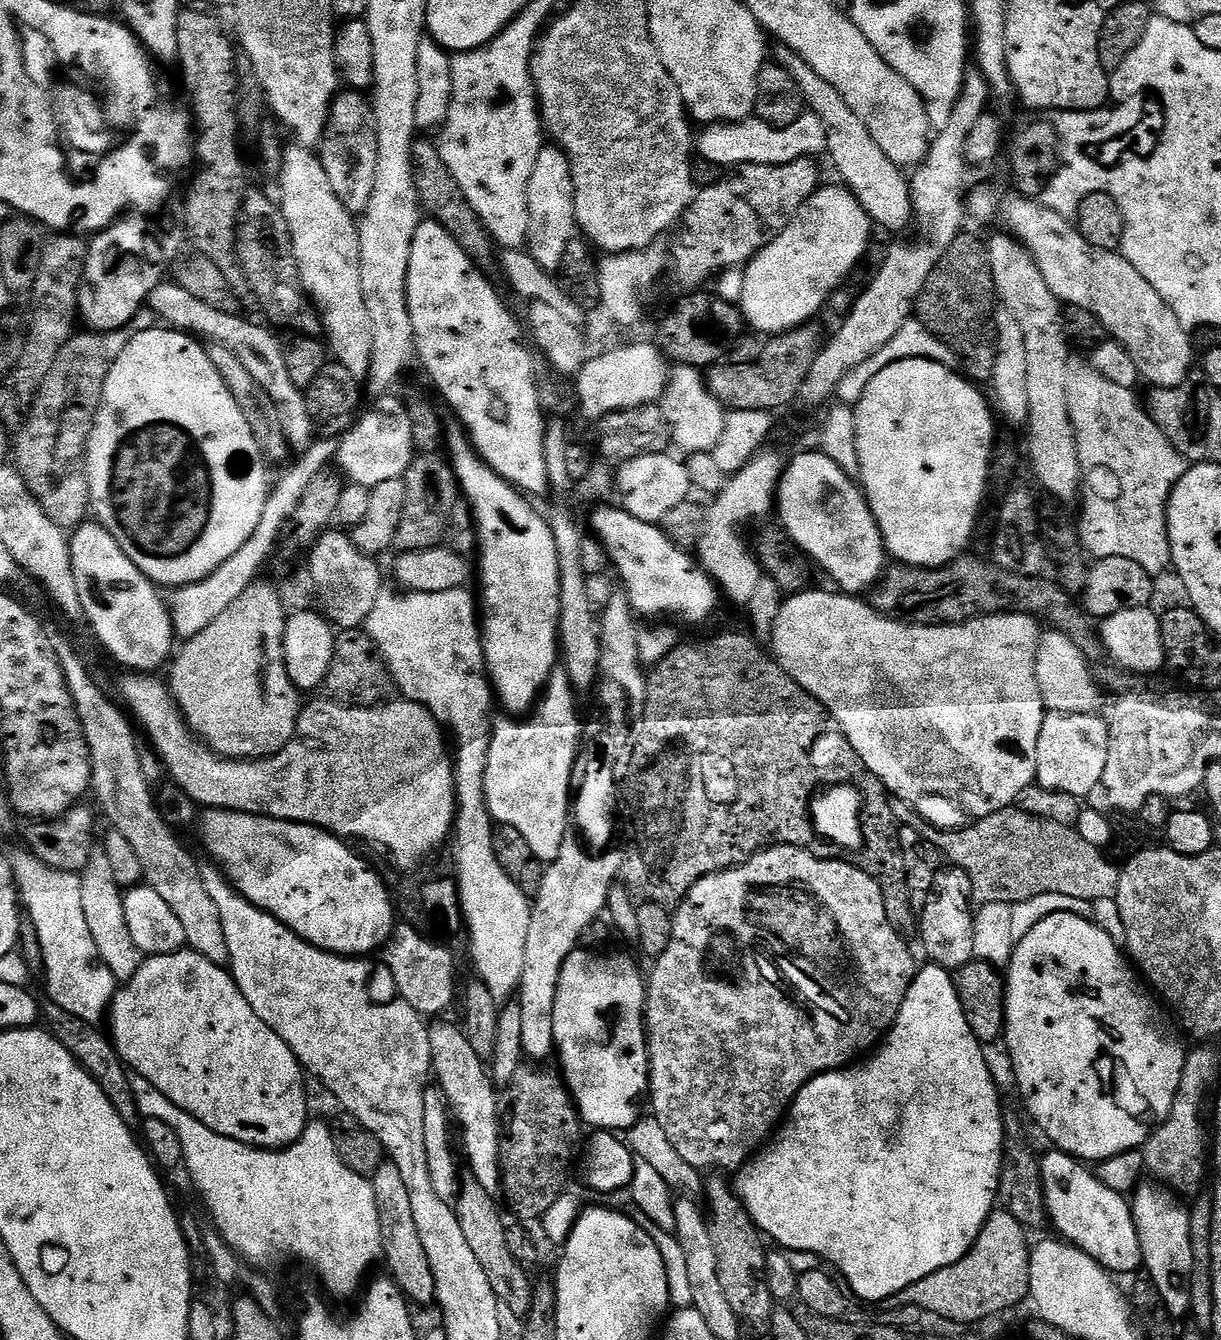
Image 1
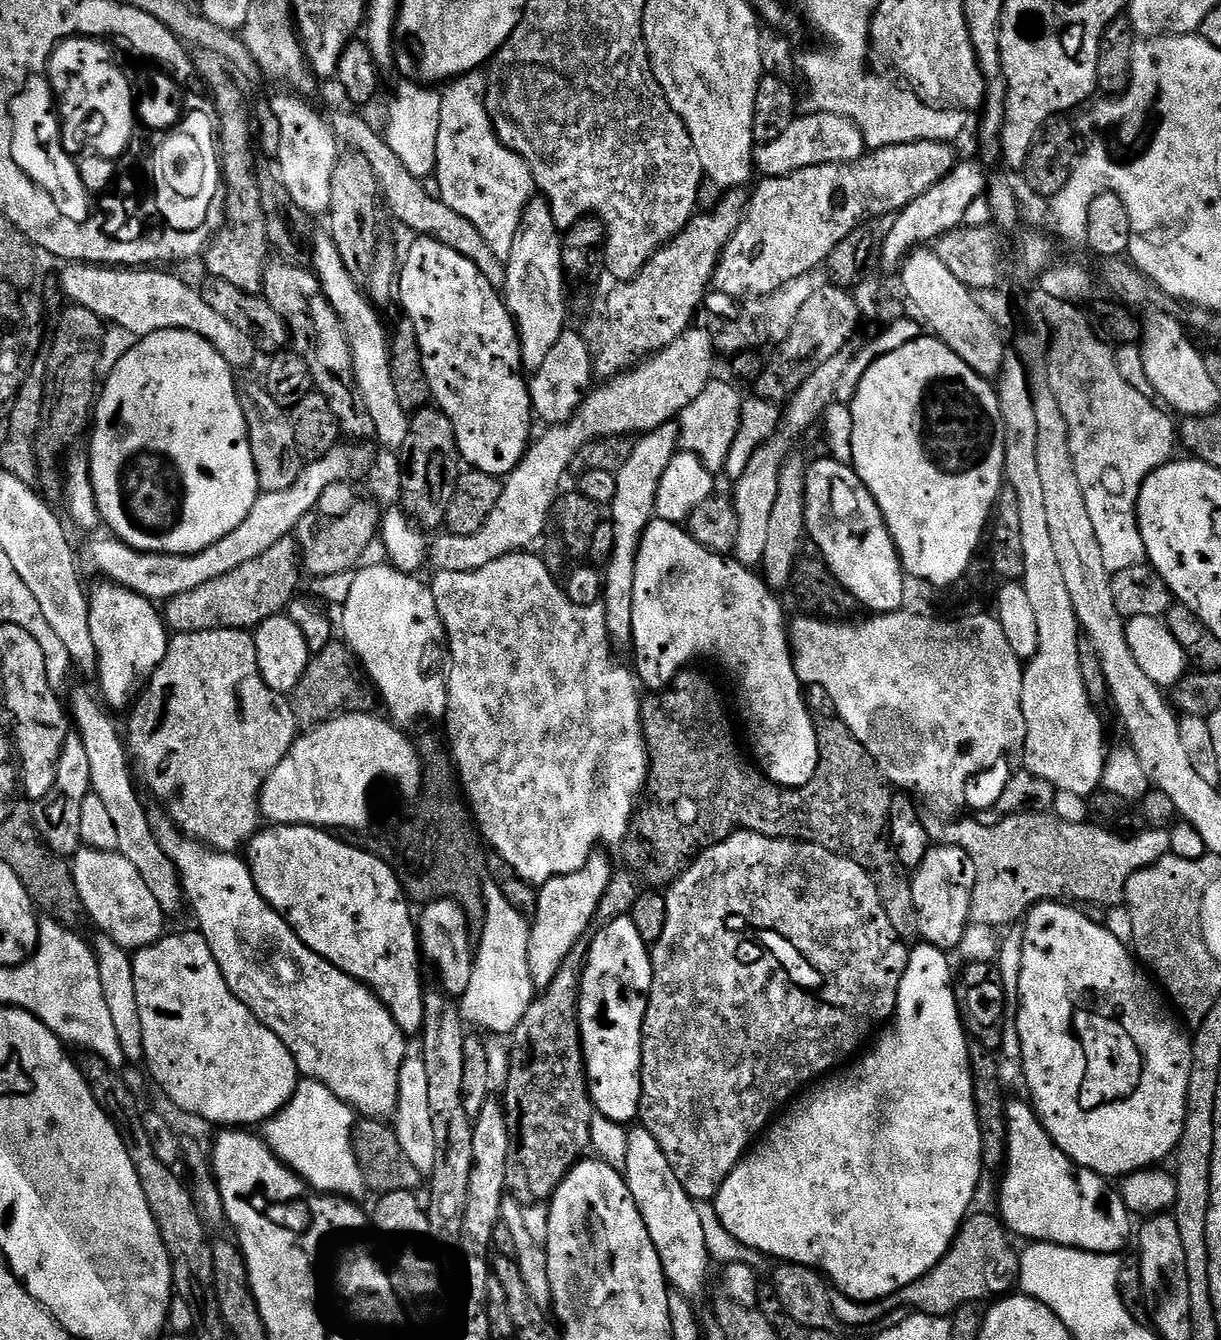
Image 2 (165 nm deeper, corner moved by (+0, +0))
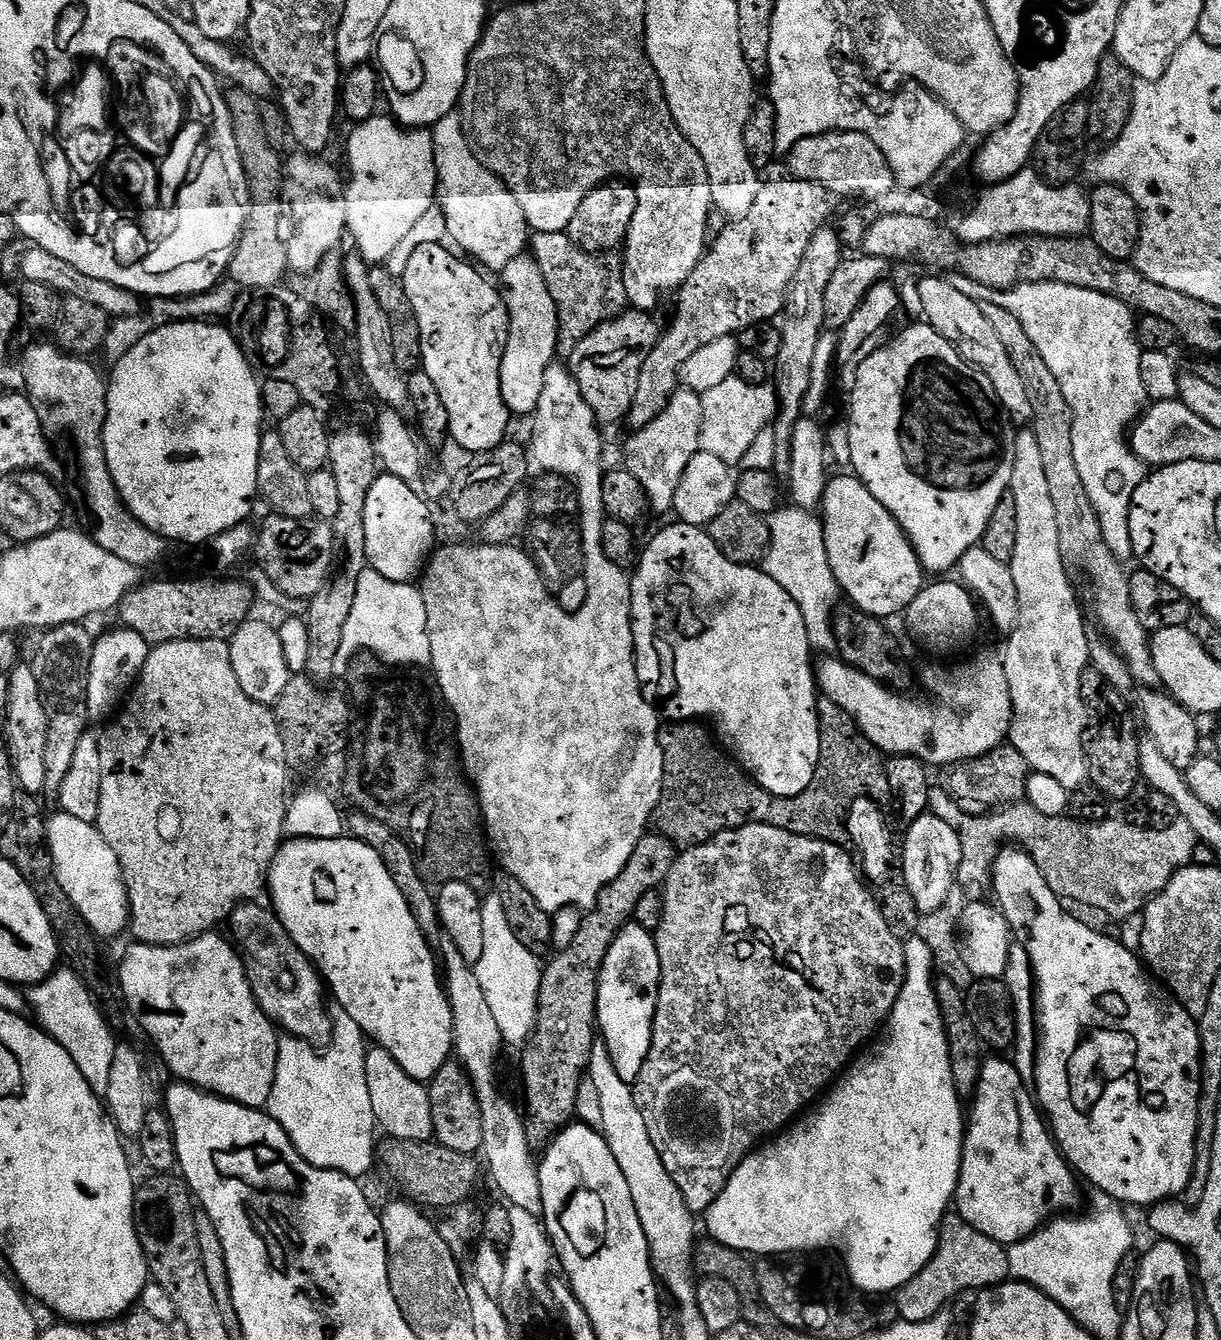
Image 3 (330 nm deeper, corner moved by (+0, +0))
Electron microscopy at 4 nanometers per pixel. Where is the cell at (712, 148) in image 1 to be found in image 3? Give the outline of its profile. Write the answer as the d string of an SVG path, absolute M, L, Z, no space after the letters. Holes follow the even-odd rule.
M830 132L823 133L820 136L802 138L802 142L798 142L787 152L786 160L788 160L787 175L789 177L821 184L823 188L828 189L829 192L837 194L842 198L843 196L860 196L856 198L863 198L865 201L875 202L882 198L882 194L887 194L897 187L894 174L891 173L891 168L887 164L887 160L883 156L882 151L880 151L878 146L870 138L863 136L861 133Z

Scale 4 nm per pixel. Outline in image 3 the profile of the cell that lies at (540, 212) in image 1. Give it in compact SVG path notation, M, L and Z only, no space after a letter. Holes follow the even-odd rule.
M528 254L514 258L514 262L510 262L510 266L499 273L498 287L508 311L508 341L502 354L500 371L502 402L506 402L513 417L531 417L538 406L538 398L542 398L542 382L546 378L546 370L558 356L556 344L560 340L560 319L556 313L556 303L554 298L550 298L550 290L546 286L546 278L542 278L542 270L538 270L536 261Z

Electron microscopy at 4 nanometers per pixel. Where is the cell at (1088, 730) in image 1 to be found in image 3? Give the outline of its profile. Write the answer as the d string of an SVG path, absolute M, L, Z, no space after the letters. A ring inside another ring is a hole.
M1020 430L1016 432L1016 441L1014 442L1014 474L1012 475L1012 486L1010 491L1014 494L1014 503L1018 509L1018 543L1014 545L1014 558L1010 565L1014 574L1014 586L1018 586L1018 622L1016 628L1007 637L1008 645L1002 651L1002 659L1004 669L1006 670L1006 682L1010 686L1010 698L1012 699L1012 730L1010 733L1010 743L1013 748L1018 750L1018 754L1022 754L1022 758L1026 758L1029 769L1032 772L1041 772L1042 774L1050 774L1050 778L1054 778L1058 782L1062 782L1062 786L1066 786L1070 790L1085 787L1088 780L1088 763L1086 762L1086 754L1084 753L1084 729L1086 727L1086 713L1084 703L1082 702L1082 694L1080 693L1080 683L1082 682L1082 674L1084 669L1089 667L1090 657L1088 655L1088 642L1090 633L1084 629L1085 613L1082 611L1082 605L1077 589L1072 587L1072 580L1068 577L1068 572L1064 568L1062 562L1062 554L1058 546L1058 522L1054 515L1054 501L1050 499L1050 490L1048 489L1048 480L1044 473L1044 464L1042 463L1042 453L1038 446L1038 438L1030 430Z

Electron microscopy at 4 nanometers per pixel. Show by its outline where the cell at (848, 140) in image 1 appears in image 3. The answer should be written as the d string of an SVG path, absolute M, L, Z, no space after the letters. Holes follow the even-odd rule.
M928 274L916 288L920 308L924 311L923 319L935 332L942 334L946 342L955 346L966 363L972 364L982 374L986 374L986 378L990 378L990 386L994 386L994 394L998 394L998 402L1004 407L1005 413L1017 425L1027 425L1032 419L1030 398L1026 395L1026 386L1022 386L1022 377L1018 375L1018 370L1014 370L1014 362L1010 362L1010 354L1006 354L1006 346L1002 346L994 326L986 322L983 307L962 294L962 290L958 290L951 279L943 278L948 279L940 274Z

